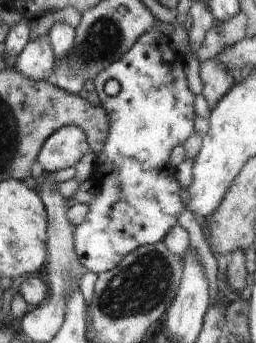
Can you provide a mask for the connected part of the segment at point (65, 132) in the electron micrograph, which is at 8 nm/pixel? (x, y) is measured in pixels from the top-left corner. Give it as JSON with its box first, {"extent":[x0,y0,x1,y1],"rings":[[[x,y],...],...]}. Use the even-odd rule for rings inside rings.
{"extent":[32,126,91,177],"rings":[[[63,126],[44,141],[32,167],[32,177],[75,166],[89,151],[91,147],[80,127]]]}

